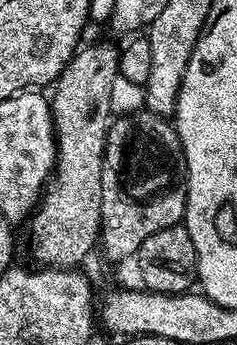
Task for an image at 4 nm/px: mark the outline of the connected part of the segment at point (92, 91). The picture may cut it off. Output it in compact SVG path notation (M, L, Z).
M88 45L77 48L76 54L70 59L70 63L60 73L60 78L54 82L54 88L50 93L52 106L52 125L56 128L56 167L46 186L46 192L41 196L34 212L30 217L32 225L32 257L44 267L76 267L88 257L92 248L97 248L100 239L100 216L102 215L102 163L104 162L104 146L108 144L108 127L114 120L112 113L112 92L118 86L120 75L120 49L112 45Z

